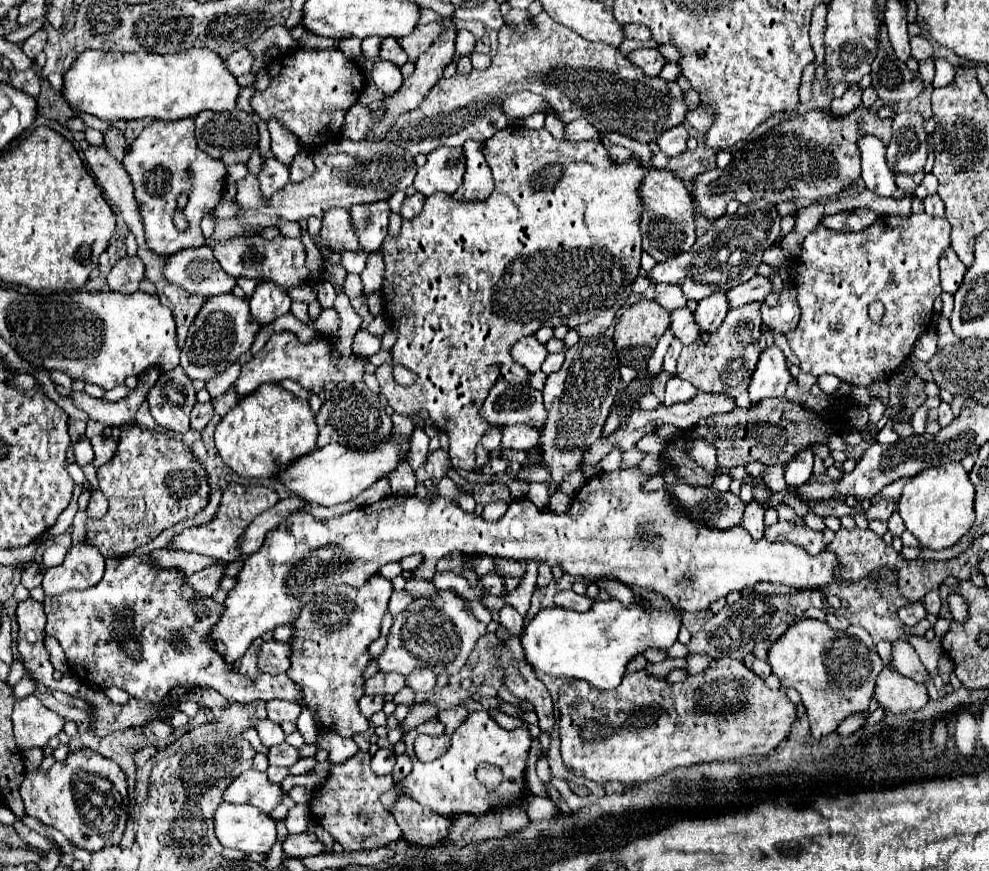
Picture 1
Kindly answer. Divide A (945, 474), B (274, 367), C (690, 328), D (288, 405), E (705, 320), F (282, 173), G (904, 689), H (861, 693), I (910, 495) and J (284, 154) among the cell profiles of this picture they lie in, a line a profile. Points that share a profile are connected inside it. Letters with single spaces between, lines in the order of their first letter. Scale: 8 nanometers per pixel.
A I
B
C
D
E
F
G
H
J

